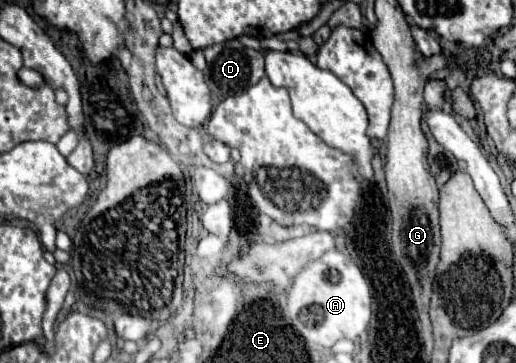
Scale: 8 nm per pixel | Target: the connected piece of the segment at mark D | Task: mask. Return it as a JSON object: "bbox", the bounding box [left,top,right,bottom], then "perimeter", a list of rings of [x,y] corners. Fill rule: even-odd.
{"bbox":[203,39,265,97],"perimeter":[[[229,39],[211,47],[203,49],[205,59],[207,59],[207,67],[203,71],[205,83],[209,85],[211,93],[217,97],[229,97],[229,95],[237,95],[243,93],[245,89],[249,89],[251,85],[255,85],[263,75],[265,75],[265,67],[263,67],[263,53],[255,51],[255,49],[247,49],[243,47],[237,39]]]}

